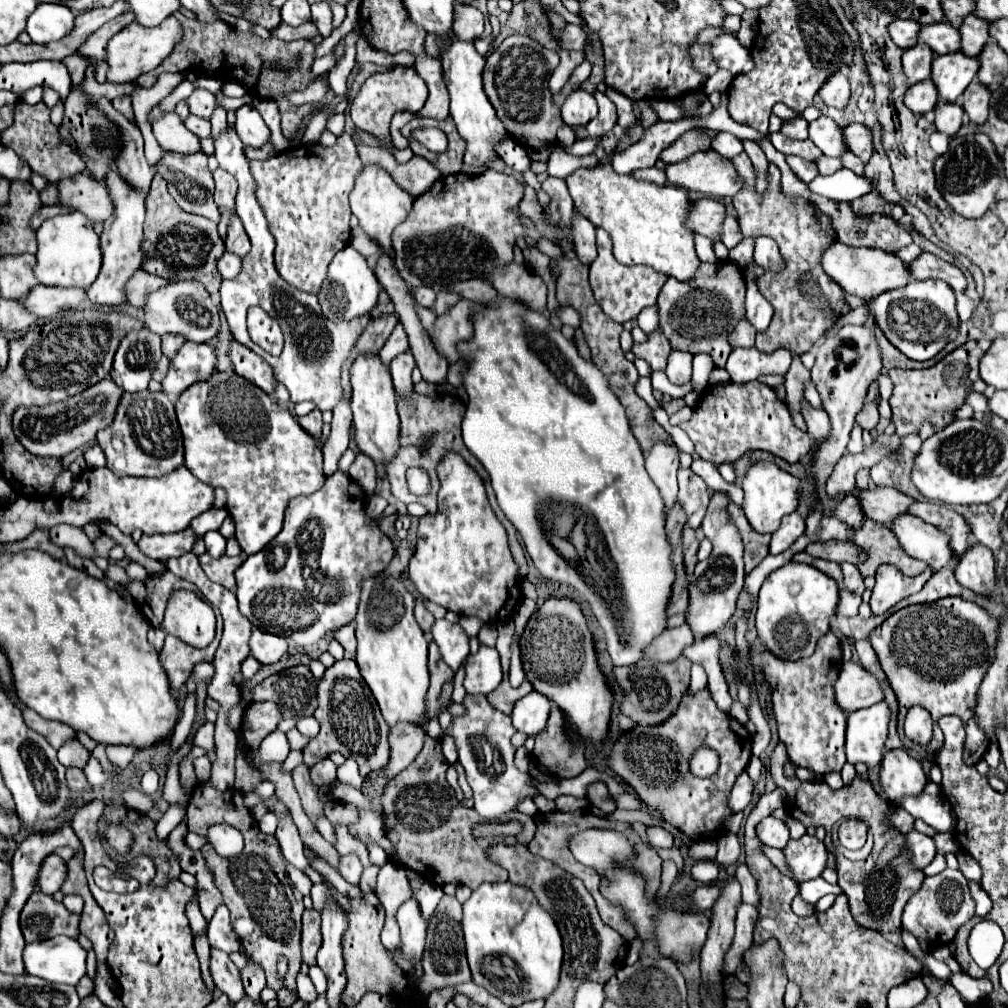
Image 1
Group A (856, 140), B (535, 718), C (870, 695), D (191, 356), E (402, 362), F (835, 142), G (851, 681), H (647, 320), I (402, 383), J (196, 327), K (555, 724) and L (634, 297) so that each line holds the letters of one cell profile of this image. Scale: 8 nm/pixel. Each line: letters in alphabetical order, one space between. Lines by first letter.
A
B
C G
D
E I
F
H
J
K
L

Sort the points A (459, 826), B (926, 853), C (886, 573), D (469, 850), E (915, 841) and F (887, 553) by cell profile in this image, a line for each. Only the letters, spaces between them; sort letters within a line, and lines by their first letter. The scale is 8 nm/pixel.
A D
B E
C
F

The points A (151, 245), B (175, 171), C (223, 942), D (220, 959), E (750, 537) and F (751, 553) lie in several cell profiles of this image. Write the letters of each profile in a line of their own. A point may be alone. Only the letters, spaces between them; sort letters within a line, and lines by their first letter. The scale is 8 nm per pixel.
A
B
C
D
E F

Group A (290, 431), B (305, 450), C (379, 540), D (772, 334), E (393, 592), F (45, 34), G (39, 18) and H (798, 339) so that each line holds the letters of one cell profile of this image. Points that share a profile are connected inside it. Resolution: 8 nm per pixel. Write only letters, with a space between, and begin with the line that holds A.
A B
C
D H
E
F G

